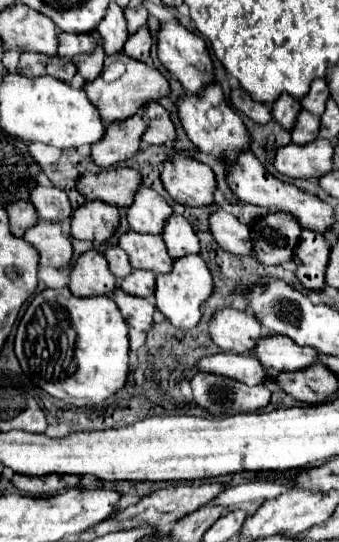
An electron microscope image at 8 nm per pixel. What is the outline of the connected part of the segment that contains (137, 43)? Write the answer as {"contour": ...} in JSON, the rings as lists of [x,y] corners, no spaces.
{"contour":[[[141,26],[135,34],[129,36],[129,42],[125,44],[125,54],[131,56],[131,58],[137,58],[141,62],[147,62],[149,60],[149,52],[151,52],[151,46],[153,46],[153,38],[151,38],[151,32],[147,26]]]}

